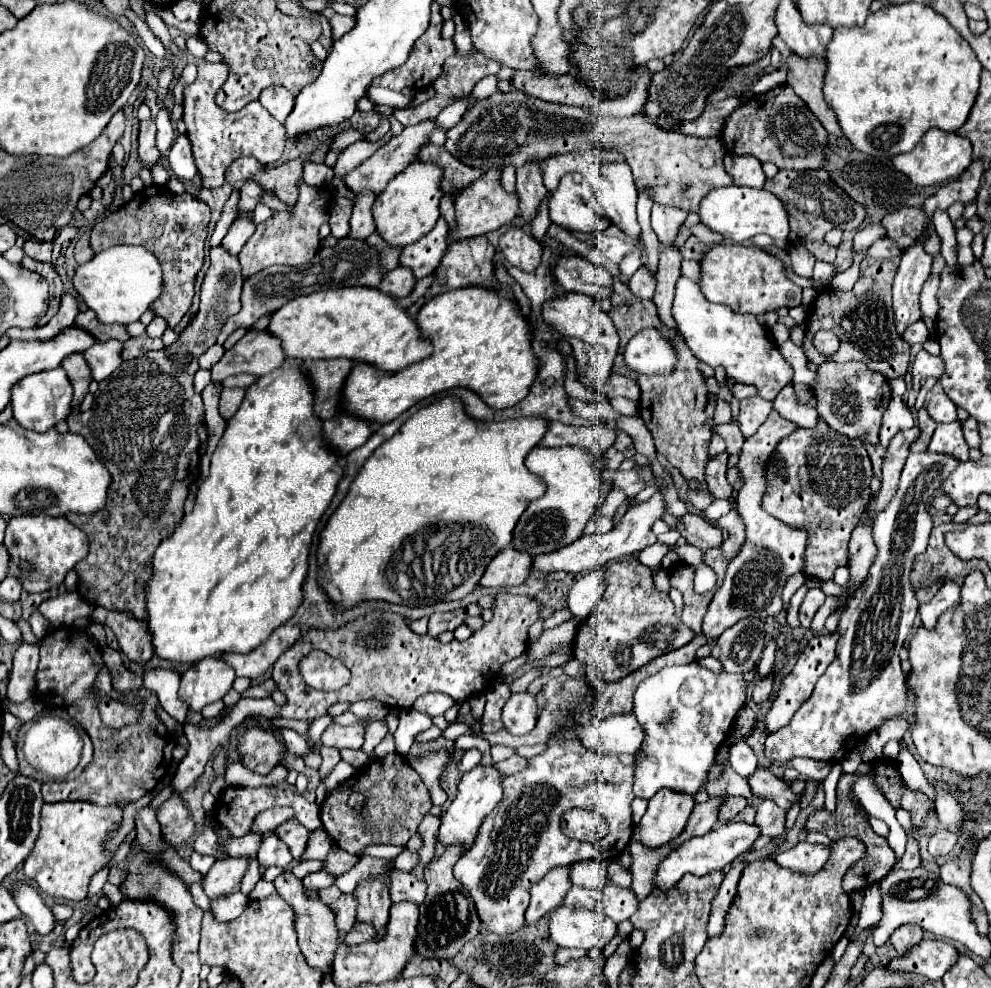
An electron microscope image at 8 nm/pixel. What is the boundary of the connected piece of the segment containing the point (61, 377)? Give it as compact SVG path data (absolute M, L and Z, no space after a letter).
M54 368L48 372L38 372L30 374L24 380L12 388L12 410L14 418L18 420L20 426L34 430L34 432L48 432L48 428L54 428L58 422L66 420L71 412L71 401L73 388L63 368Z

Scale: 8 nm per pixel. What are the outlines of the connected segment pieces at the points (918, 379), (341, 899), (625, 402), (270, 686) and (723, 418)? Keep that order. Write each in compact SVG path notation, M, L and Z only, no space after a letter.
M920 350L916 356L914 356L914 362L912 362L912 390L908 392L907 406L912 408L916 402L921 384L926 378L940 378L942 372L944 372L944 362L940 356L932 356L928 354L926 350Z
M336 888L322 890L322 900L332 908L336 916L336 926L340 932L350 932L356 922L356 908L358 900L354 894L344 894Z
M612 398L610 406L620 414L636 414L638 412L638 402L628 400L628 398Z
M266 680L254 688L250 686L242 696L246 696L246 698L268 698L272 694L272 690L274 690L274 680Z
M717 399L716 411L713 416L713 432L716 432L716 426L728 423L731 420L731 405L725 403L722 399Z

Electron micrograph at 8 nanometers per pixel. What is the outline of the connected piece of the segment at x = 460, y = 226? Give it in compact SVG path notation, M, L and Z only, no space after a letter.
M488 170L482 178L472 182L470 186L462 188L454 198L454 210L456 210L456 228L450 232L450 240L462 240L462 238L474 238L488 234L492 230L498 230L502 224L512 224L512 220L518 216L518 196L508 194L500 184L500 172Z

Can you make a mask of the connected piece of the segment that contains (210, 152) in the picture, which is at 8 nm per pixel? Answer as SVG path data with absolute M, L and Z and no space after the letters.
M198 60L198 76L196 80L186 88L184 92L184 122L188 128L188 138L192 142L192 152L194 152L194 162L198 168L198 176L202 180L204 188L220 188L224 184L224 172L226 168L240 156L252 156L256 158L260 164L270 166L276 164L284 152L286 140L284 140L284 124L274 120L260 102L252 102L248 106L244 106L242 110L230 114L224 112L216 102L214 96L221 88L228 77L228 66L225 63L209 62L208 60Z

